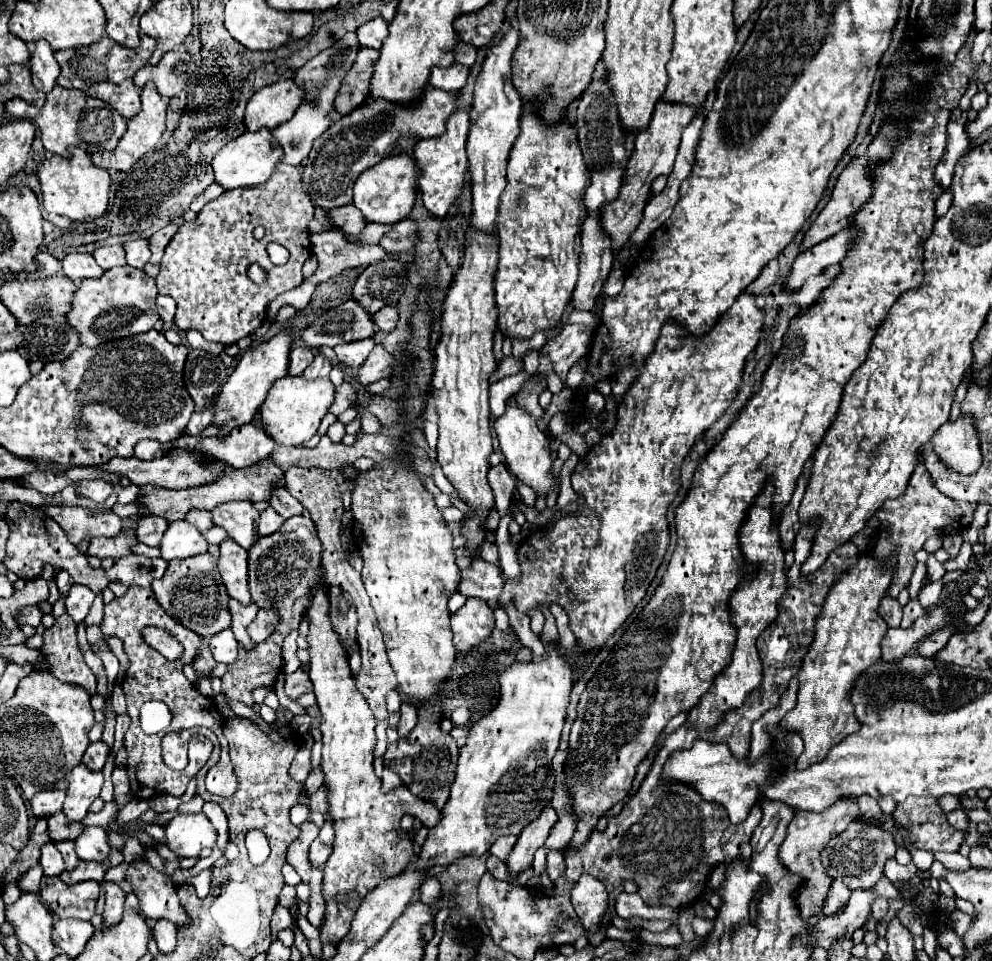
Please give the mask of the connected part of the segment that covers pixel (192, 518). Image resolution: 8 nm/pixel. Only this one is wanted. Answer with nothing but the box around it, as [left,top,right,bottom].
[186,509,212,531]

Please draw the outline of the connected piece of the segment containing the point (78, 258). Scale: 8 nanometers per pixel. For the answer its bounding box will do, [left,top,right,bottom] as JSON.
[62,253,104,281]

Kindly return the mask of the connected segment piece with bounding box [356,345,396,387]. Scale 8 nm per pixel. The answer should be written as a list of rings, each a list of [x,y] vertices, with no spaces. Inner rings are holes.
[[[376,345],[372,349],[372,353],[368,355],[366,363],[362,363],[362,367],[358,369],[356,381],[366,387],[366,385],[370,385],[370,383],[374,383],[378,379],[388,377],[392,373],[392,367],[394,365],[396,363],[390,359],[390,355],[384,351],[384,347],[382,345]]]

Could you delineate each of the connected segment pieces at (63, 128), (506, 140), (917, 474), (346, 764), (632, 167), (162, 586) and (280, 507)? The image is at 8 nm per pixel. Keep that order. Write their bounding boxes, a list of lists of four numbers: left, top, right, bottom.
[[28,85,126,155],[468,27,522,233],[874,463,976,597],[304,581,440,941],[602,101,696,251],[152,553,230,637],[268,487,304,519]]

